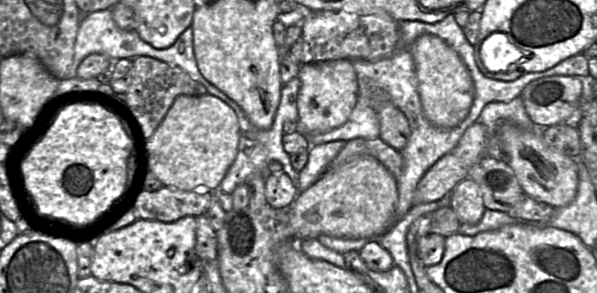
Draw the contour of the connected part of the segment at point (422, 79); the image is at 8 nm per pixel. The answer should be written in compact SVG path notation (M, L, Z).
M423 34L410 46L418 77L418 90L426 118L435 126L451 129L468 116L475 96L475 87L469 70L459 54L441 38Z

